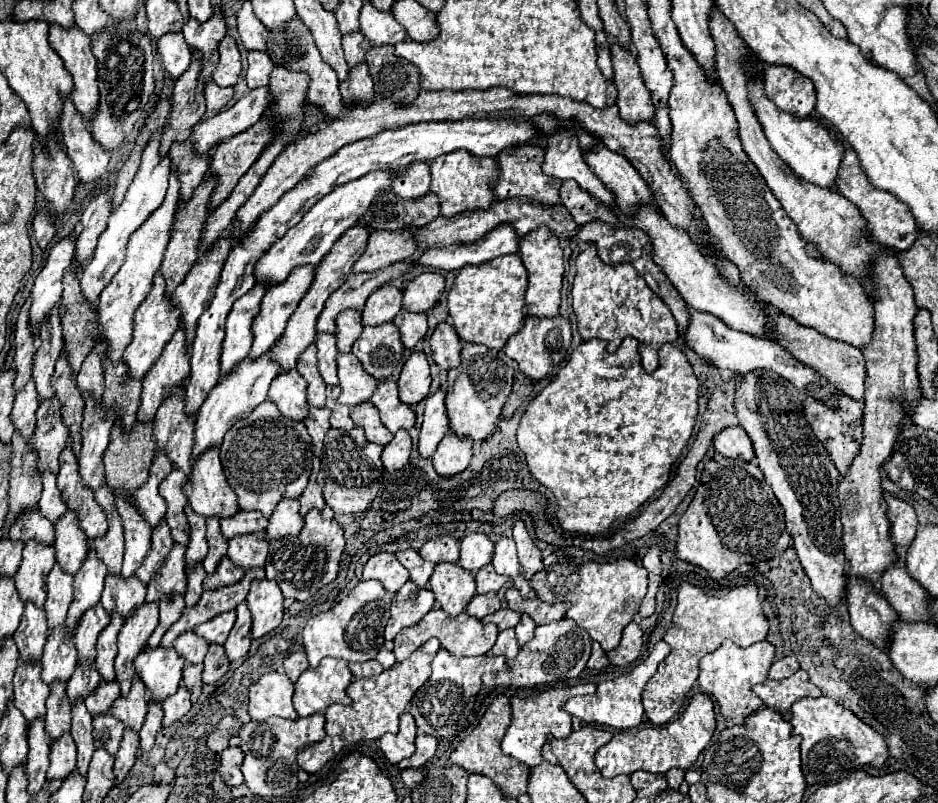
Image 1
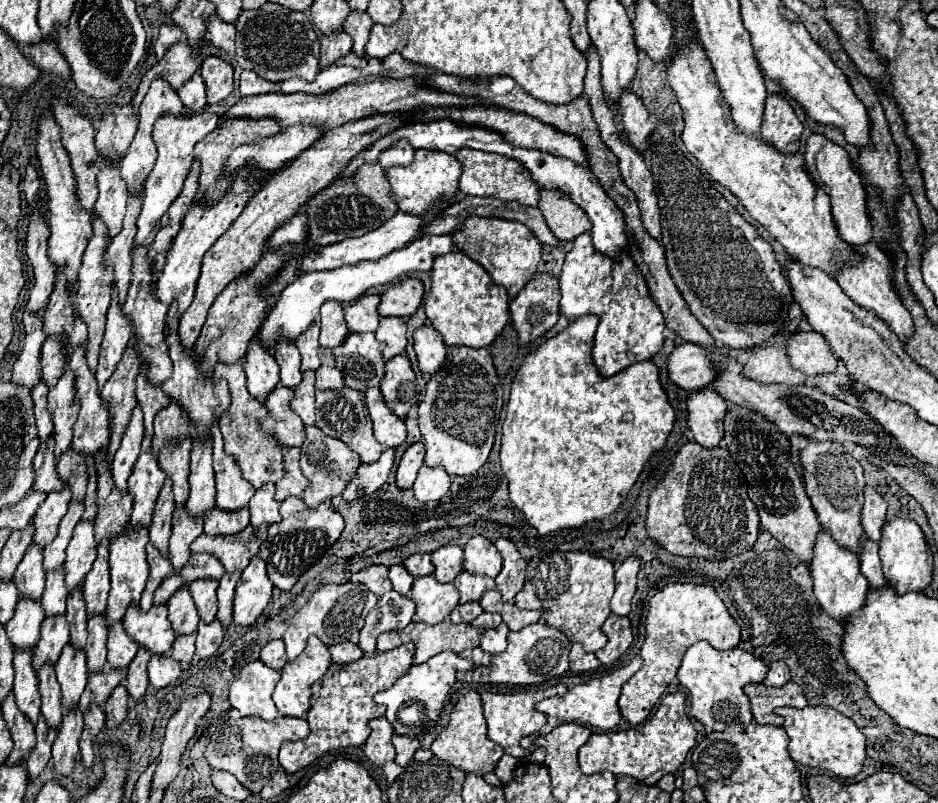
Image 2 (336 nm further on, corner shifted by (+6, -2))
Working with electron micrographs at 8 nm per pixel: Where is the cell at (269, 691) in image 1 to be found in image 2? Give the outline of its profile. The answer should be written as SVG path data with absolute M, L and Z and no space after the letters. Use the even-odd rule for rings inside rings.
M261 660L249 662L239 678L231 684L229 702L237 708L243 716L259 716L263 720L277 718L277 706L273 704L273 690L279 682L281 674L273 668L265 666Z

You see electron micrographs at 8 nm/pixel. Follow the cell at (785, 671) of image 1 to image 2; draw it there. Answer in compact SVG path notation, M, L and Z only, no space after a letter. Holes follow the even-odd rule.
M773 662L769 666L769 672L763 680L765 686L783 686L789 682L789 670L787 670L787 664L779 664L779 662Z

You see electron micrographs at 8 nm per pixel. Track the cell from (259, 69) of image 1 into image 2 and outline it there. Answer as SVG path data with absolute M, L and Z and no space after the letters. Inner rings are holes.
M215 14L209 18L209 40L221 48L223 52L227 52L229 56L235 56L235 26L227 24L223 20L219 20Z

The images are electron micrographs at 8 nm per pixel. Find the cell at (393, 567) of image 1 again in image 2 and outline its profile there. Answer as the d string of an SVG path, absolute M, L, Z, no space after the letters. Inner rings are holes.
M373 564L373 566L367 566L359 572L355 572L351 576L351 582L359 582L359 584L365 584L375 596L383 596L385 592L393 590L389 578L387 578L387 566L383 564Z

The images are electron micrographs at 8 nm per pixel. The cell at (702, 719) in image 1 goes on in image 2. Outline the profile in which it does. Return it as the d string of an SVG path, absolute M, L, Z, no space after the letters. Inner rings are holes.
M675 692L663 698L657 712L641 728L629 730L611 730L611 732L593 732L585 746L579 750L579 766L583 774L595 774L609 770L615 776L627 774L645 784L657 784L661 776L675 774L677 768L687 758L689 750L695 746L695 728L687 714L685 692Z

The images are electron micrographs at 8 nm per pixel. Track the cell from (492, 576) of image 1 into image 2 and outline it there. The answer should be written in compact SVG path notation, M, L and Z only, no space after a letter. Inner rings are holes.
M469 572L459 574L453 584L457 586L457 590L461 592L461 602L469 602L469 600L479 600L487 590L495 588L495 580L487 578L487 576L475 576Z

